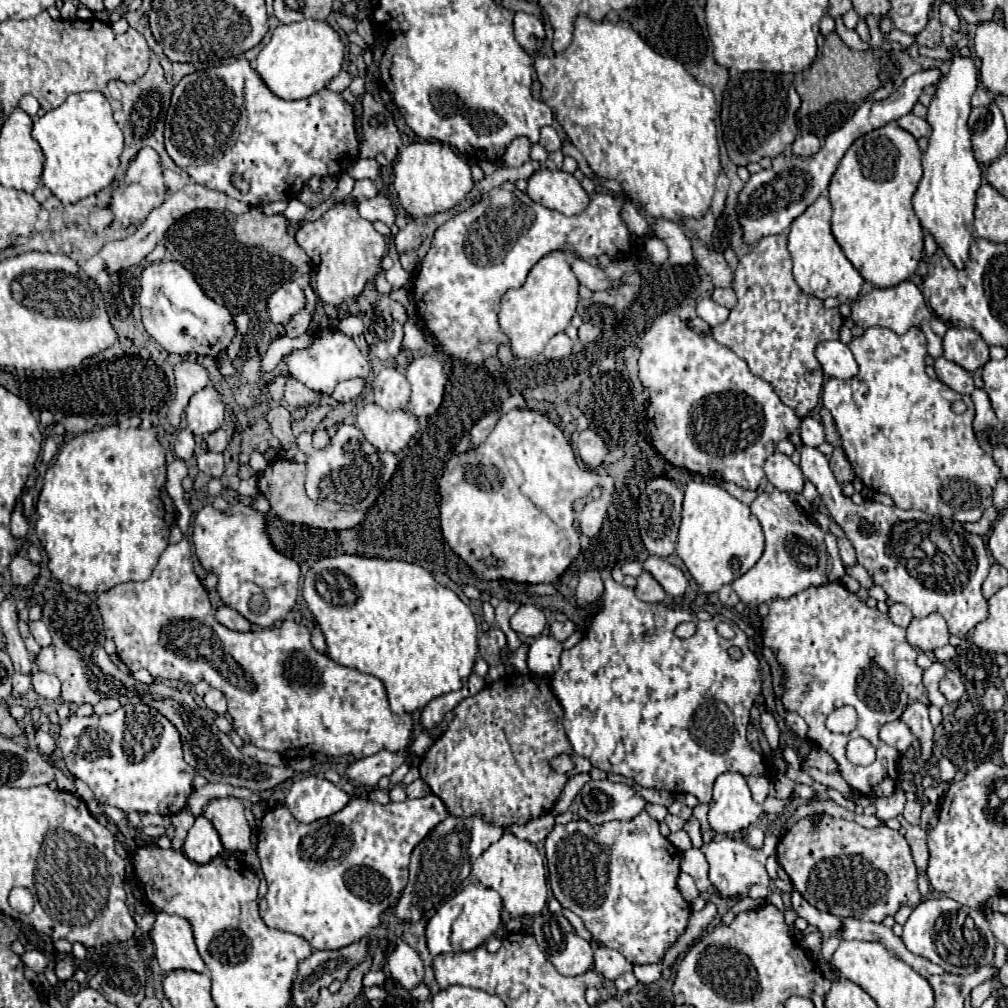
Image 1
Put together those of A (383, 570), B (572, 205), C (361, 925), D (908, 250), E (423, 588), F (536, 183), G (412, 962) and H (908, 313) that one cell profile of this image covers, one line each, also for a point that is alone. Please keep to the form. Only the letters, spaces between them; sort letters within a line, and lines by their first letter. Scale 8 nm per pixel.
A E
B F
C
D
G
H

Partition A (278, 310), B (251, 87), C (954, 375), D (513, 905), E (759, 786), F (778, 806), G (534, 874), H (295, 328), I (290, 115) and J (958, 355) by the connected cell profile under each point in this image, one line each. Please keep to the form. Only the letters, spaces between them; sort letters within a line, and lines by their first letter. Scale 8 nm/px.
A
B I
C
D G
E
F
H
J

